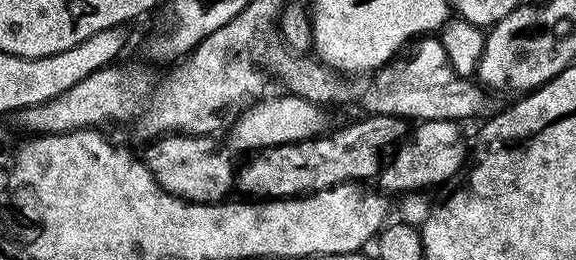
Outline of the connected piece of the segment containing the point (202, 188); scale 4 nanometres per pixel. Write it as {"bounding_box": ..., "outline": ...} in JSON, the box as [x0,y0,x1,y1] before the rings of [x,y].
{"bounding_box":[144,135,236,205],"outline":[[[167,135],[157,138],[144,152],[146,165],[152,175],[168,191],[185,201],[199,201],[202,205],[225,201],[236,185],[236,164],[230,158],[231,150],[221,145],[217,136],[187,137]]]}

